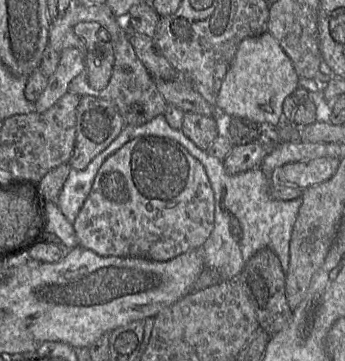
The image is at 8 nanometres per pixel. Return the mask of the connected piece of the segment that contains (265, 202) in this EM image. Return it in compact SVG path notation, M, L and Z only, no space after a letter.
M164 114L158 115L149 122L140 126L125 126L122 129L121 133L110 143L110 145L101 153L99 153L95 158L93 158L92 161L84 169L71 169L71 172L65 181L56 202L61 212L69 222L73 223L76 219L79 211L81 210L85 200L90 193L94 178L104 161L119 148L121 148L125 143L140 136L161 136L177 141L204 166L211 187L213 189L215 198L214 228L209 238L201 247L199 247L204 253L204 269L195 283L195 290L205 289L219 282L237 277L243 270L245 263L257 251L264 248L270 248L276 253L280 260L283 271L285 274L287 273L290 262L291 235L300 206L302 205L302 198L300 197L293 200L273 199L270 196L270 187L272 183L271 177L268 174L264 173L261 168L255 168L236 175L229 174L224 167L223 161L210 156L204 150L201 150L199 147L197 147L188 137L186 137L181 129L172 128L166 121Z

